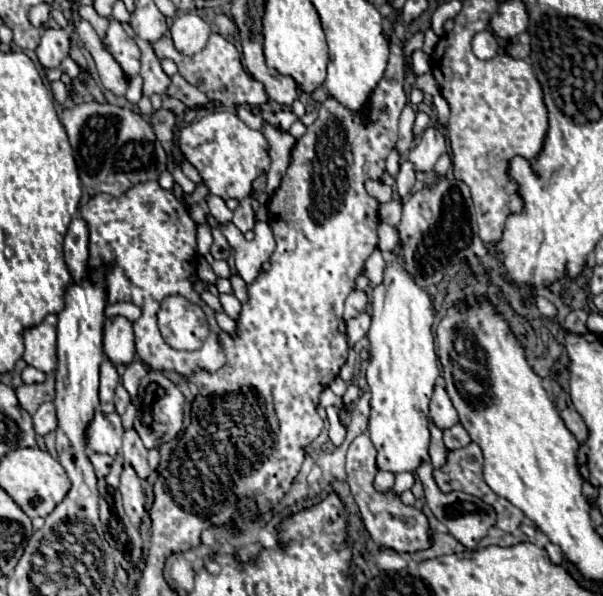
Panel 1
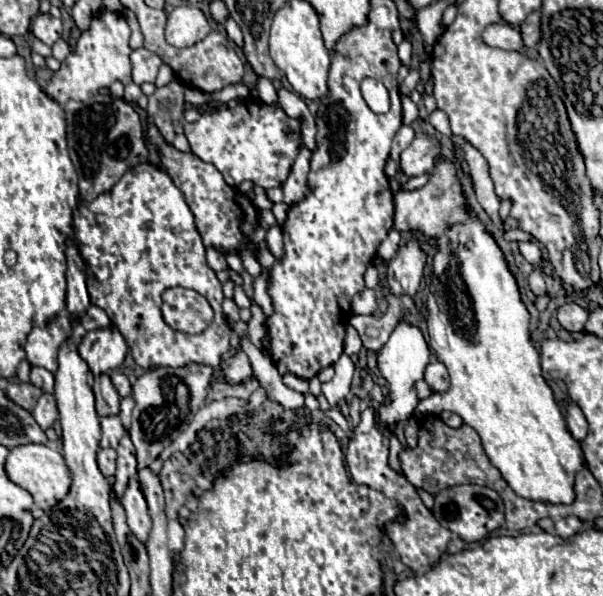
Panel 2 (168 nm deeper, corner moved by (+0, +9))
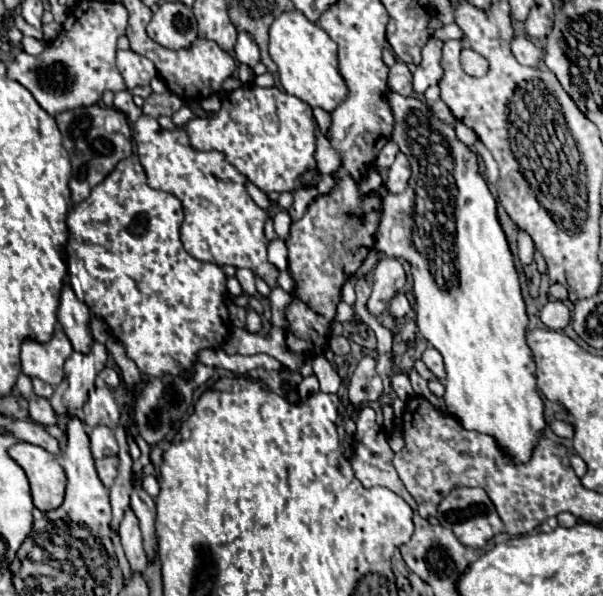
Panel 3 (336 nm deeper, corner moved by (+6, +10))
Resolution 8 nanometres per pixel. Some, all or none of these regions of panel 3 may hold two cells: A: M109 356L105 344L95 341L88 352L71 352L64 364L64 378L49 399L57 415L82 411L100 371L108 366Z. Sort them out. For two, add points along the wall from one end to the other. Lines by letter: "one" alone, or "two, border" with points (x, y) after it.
A: one

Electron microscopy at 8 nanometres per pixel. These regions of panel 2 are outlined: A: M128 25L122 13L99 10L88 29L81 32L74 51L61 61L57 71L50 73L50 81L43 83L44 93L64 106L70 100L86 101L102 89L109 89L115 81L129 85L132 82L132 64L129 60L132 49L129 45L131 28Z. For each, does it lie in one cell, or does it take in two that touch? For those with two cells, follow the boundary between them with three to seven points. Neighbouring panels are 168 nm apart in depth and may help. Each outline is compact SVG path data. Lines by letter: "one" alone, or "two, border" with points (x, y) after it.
A: one

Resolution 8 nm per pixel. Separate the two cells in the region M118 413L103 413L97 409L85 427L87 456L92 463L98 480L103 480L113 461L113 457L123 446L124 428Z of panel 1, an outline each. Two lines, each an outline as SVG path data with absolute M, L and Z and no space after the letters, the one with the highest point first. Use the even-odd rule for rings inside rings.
M97 409L85 427L85 445L98 454L115 456L123 446L124 428L118 413L103 413Z
M87 449L87 456L89 462L92 463L97 479L103 480L107 476L111 464L113 464L113 456L108 454L98 454L90 449Z

